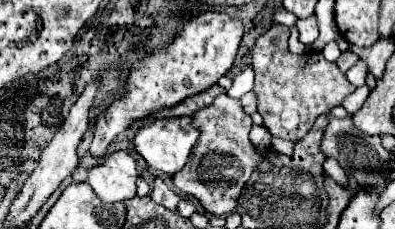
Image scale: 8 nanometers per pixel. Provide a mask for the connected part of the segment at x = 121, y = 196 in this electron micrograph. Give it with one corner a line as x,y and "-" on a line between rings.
116,151
88,173
88,185
100,201
116,203
136,197
136,161
126,151

